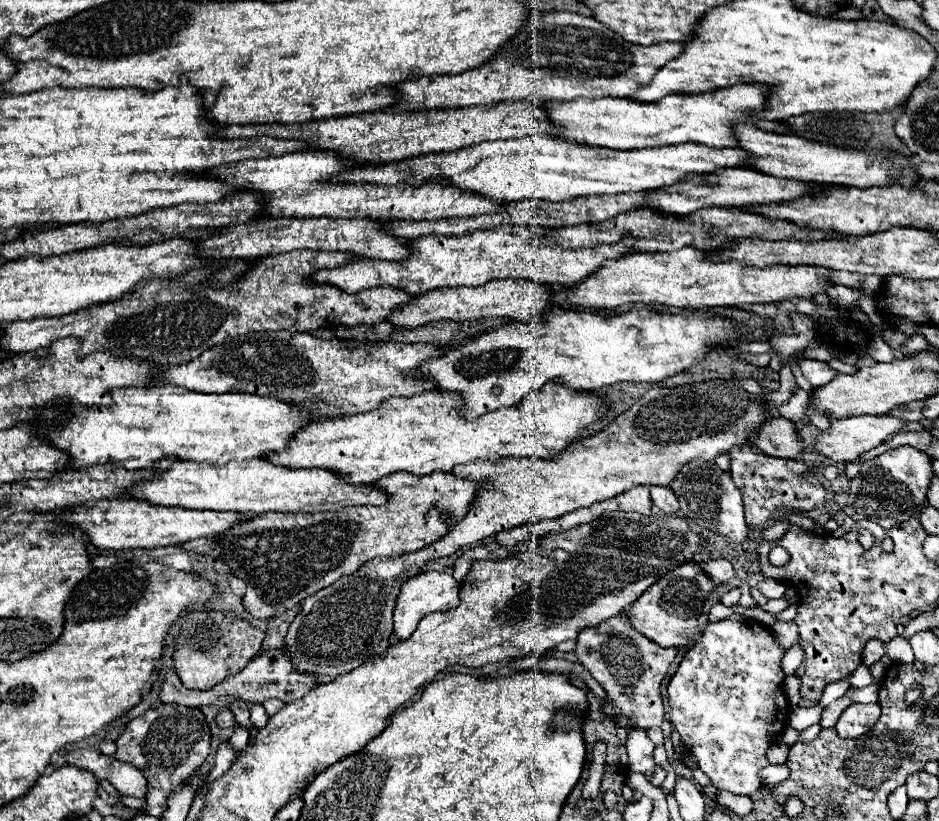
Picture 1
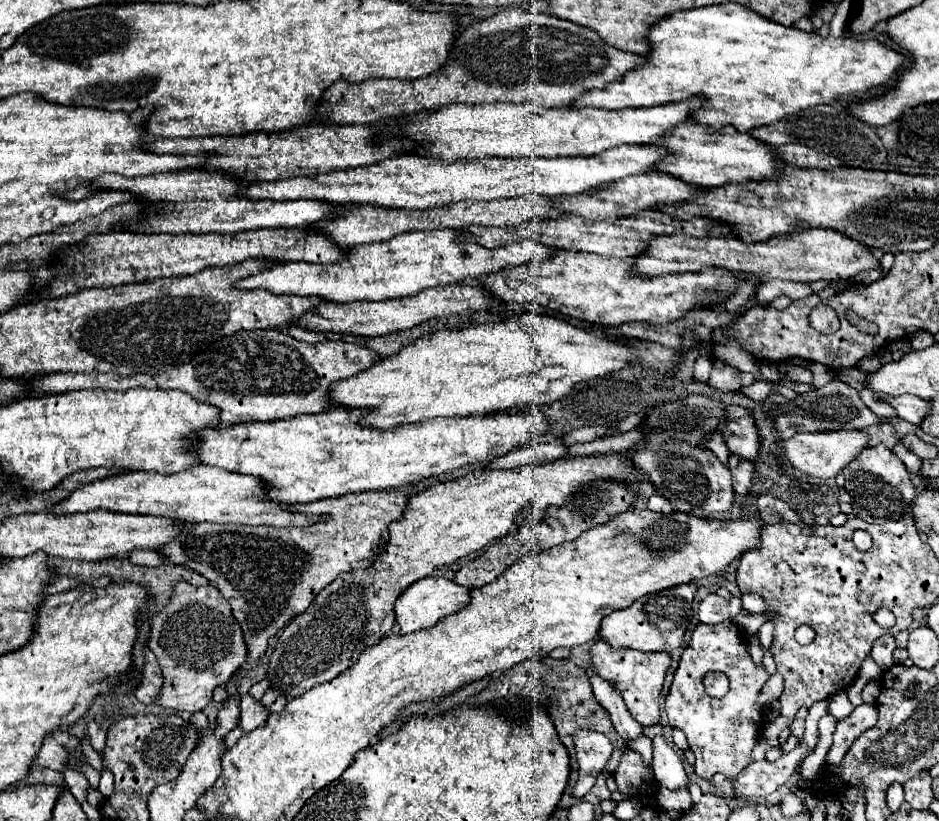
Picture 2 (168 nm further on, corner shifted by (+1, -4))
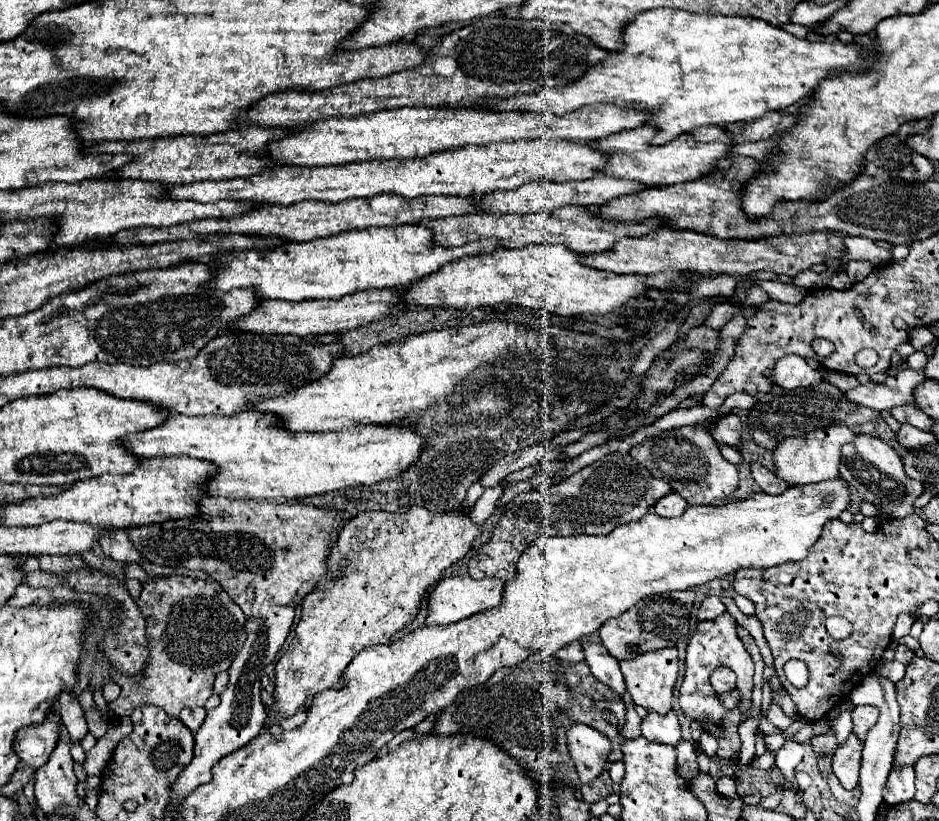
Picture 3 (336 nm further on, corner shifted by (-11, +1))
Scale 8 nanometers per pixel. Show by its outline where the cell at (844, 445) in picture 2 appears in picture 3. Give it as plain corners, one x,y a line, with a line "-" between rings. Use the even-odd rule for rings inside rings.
831,425
801,437
783,439
775,449
775,475
787,481
789,485
809,485
809,483
821,483
827,479
839,479
841,447
845,443
853,443
853,439
855,439
855,433
845,425

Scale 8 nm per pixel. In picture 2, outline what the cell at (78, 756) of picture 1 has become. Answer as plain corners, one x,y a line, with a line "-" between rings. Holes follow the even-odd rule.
49,732
43,740
43,746
41,750
37,752
33,764
41,766
41,768
51,768
51,770
61,770
63,768
63,762
67,760
67,752
63,748
63,744
59,744
55,740
55,736

